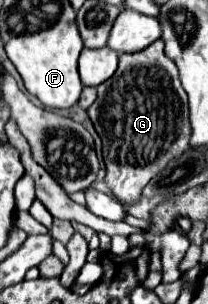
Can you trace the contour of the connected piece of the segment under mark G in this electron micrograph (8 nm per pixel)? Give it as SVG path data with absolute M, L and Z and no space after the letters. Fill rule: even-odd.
M163 39L155 41L143 51L121 53L117 73L97 87L97 99L87 109L97 133L103 139L103 161L107 167L105 183L117 199L135 203L143 187L161 171L171 159L179 159L189 147L189 111L187 93L181 87L175 63L163 53Z

